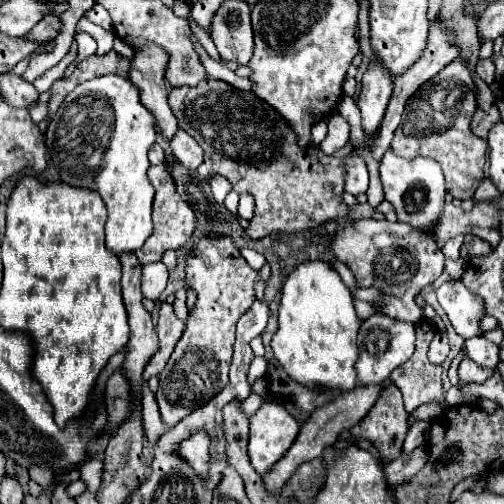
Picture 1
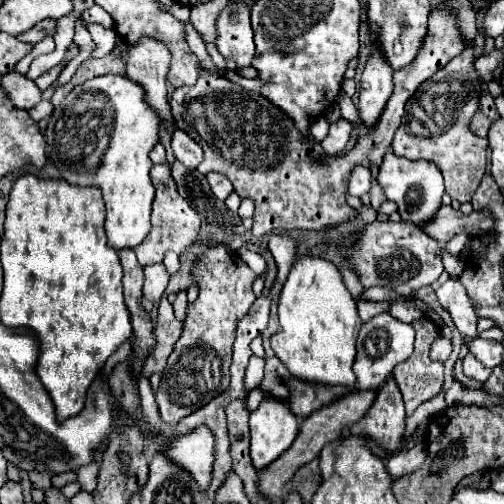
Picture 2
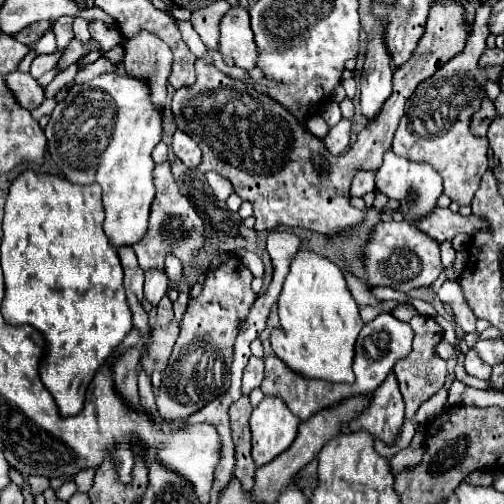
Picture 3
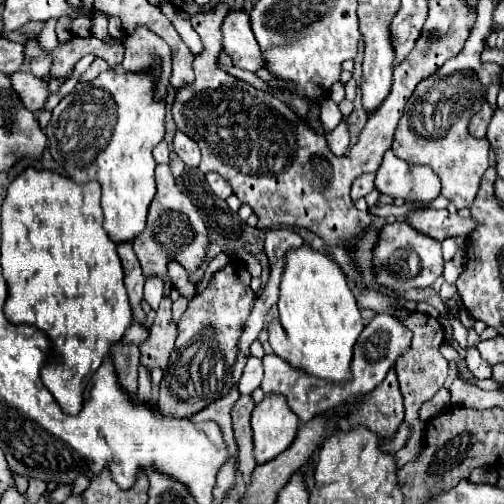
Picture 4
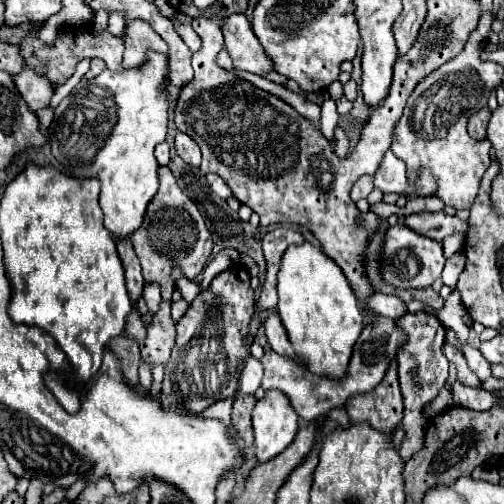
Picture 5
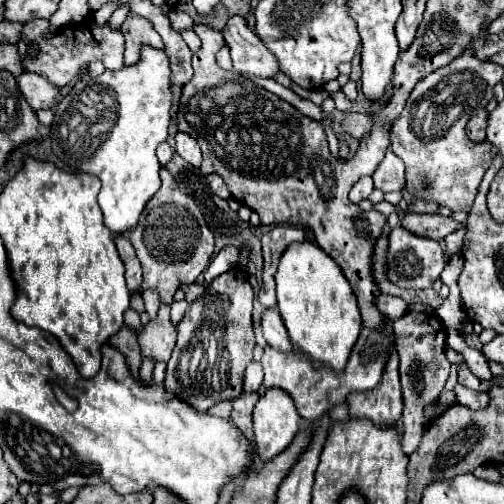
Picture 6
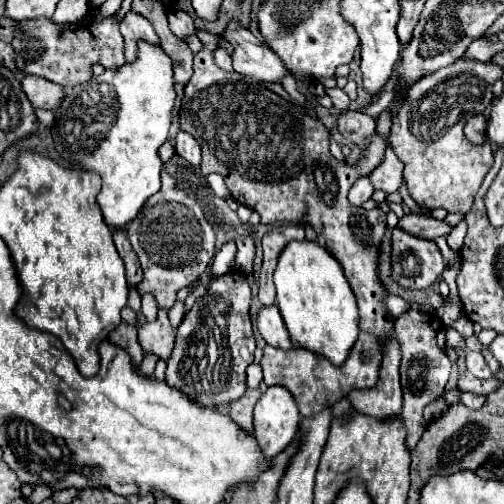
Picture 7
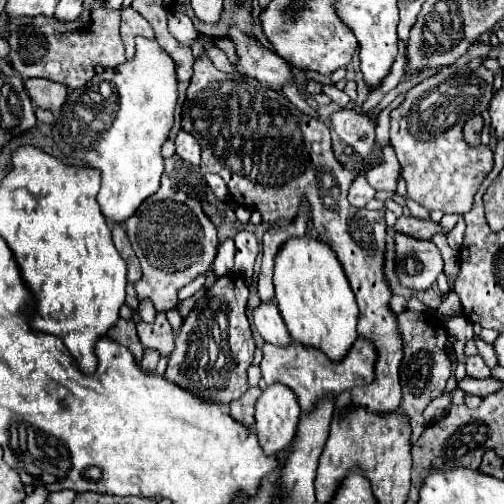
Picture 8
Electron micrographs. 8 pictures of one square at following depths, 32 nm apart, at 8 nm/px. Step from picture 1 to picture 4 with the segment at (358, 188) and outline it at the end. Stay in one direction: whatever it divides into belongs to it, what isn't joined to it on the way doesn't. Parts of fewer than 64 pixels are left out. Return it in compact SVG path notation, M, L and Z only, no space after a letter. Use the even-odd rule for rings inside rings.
M364 174L364 176L358 176L352 184L352 200L358 200L358 198L364 198L366 194L370 194L374 190L374 174Z

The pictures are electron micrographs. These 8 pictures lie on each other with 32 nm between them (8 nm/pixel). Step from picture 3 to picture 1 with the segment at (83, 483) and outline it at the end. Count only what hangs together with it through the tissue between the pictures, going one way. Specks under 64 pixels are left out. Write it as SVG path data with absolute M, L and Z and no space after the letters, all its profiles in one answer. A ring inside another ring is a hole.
M92 458L80 466L80 480L86 484L88 492L92 492L92 494L100 486L100 472L102 472L102 460L96 460L96 458Z

